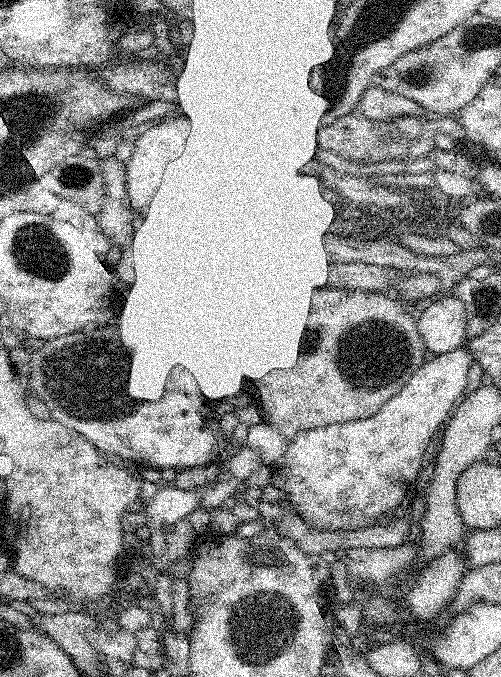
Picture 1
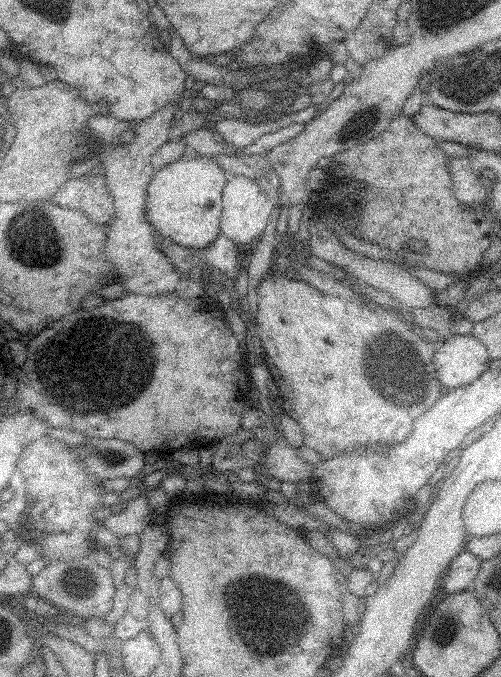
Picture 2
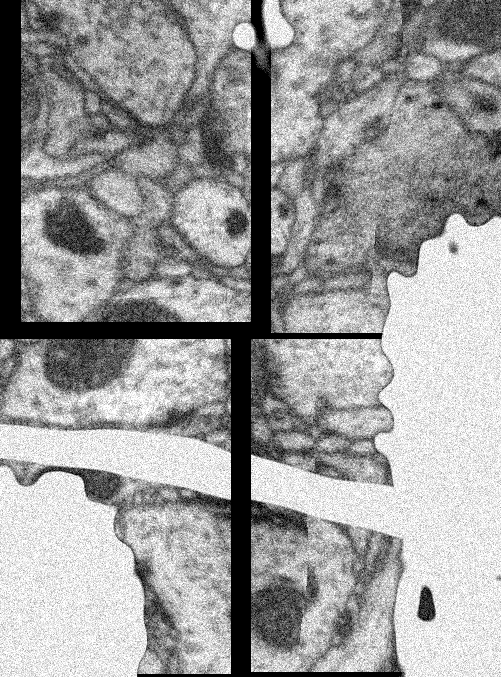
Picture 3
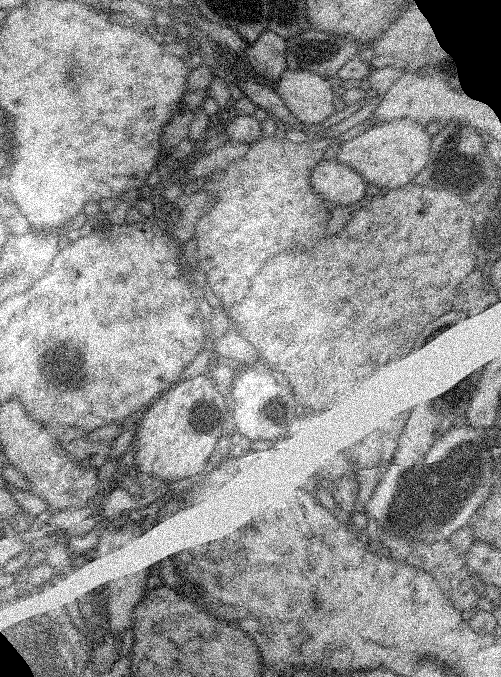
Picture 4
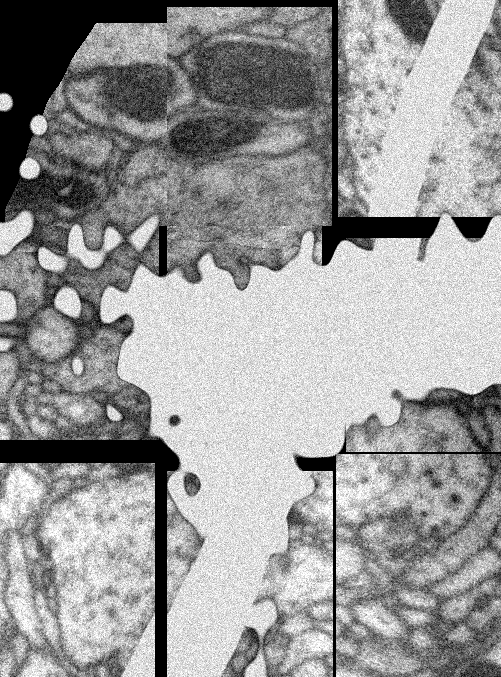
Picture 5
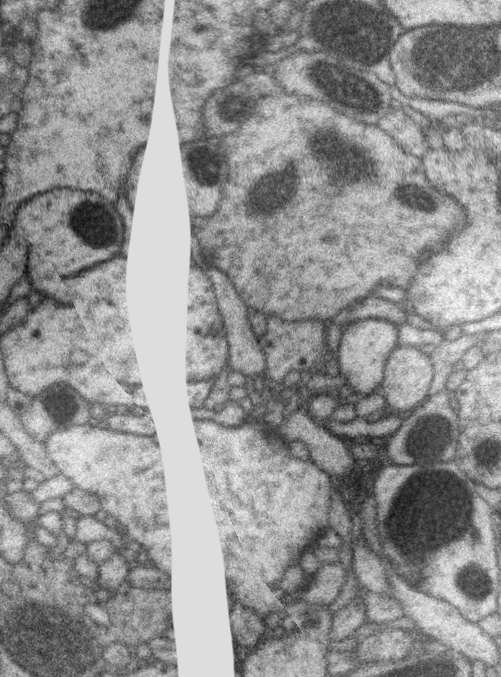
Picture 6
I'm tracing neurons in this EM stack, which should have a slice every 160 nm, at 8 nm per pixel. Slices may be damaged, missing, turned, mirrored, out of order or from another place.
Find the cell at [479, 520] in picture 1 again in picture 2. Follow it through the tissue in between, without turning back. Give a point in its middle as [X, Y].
[487, 512]

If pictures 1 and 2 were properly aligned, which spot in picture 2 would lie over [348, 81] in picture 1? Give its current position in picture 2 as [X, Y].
[396, 92]

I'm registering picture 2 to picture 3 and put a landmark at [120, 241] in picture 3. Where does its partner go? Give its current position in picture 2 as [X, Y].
[72, 250]

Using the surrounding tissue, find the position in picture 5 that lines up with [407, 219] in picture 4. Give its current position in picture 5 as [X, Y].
[94, 240]

